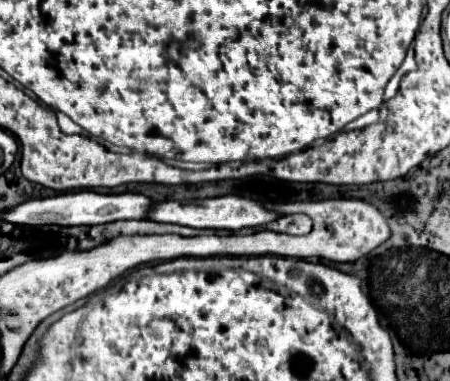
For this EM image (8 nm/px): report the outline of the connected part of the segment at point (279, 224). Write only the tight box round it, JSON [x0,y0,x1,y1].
[269,215,313,235]

